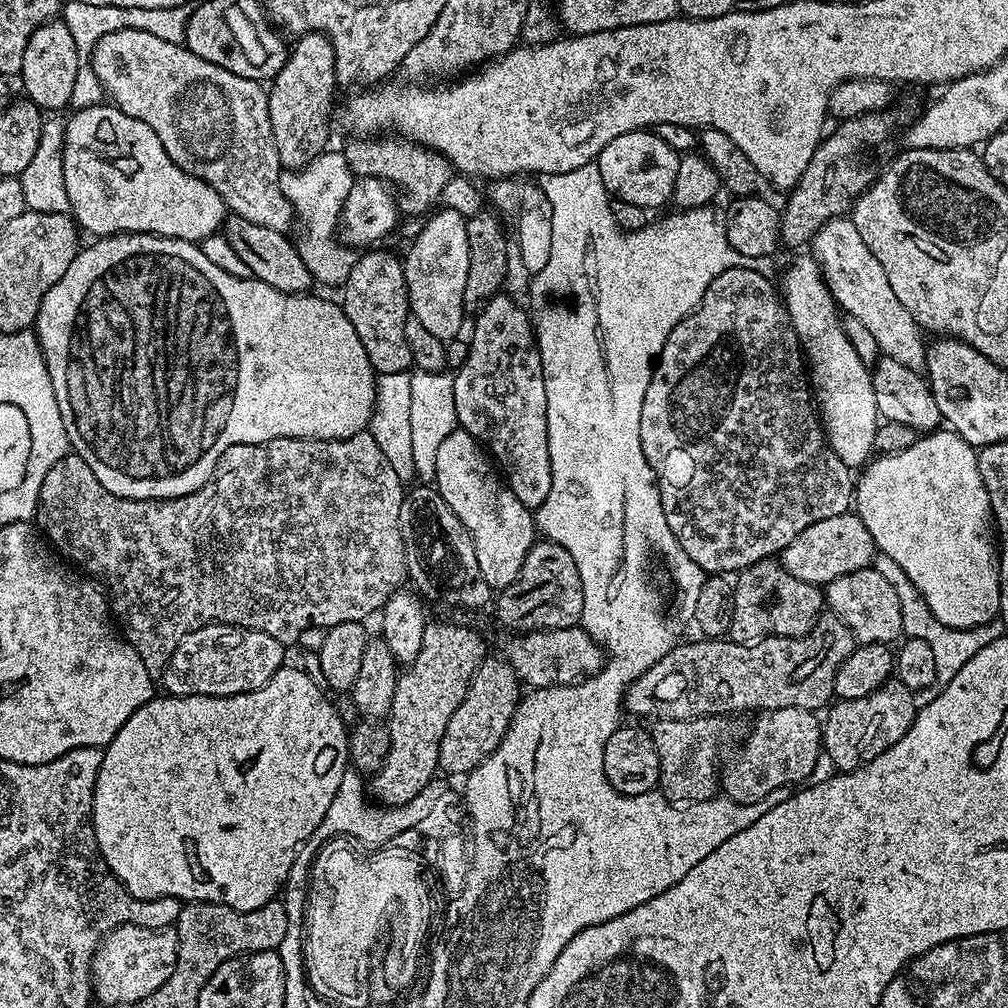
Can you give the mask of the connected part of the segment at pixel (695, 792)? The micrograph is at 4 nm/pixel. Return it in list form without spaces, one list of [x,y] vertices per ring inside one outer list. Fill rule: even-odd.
[[[705,716],[698,720],[656,720],[651,725],[650,731],[652,734],[652,741],[656,747],[658,754],[658,766],[660,767],[660,783],[658,785],[659,791],[662,793],[665,800],[677,805],[687,806],[689,804],[701,804],[703,800],[713,799],[718,792],[718,760],[716,764],[716,755],[720,752],[720,724],[722,724],[719,716]]]

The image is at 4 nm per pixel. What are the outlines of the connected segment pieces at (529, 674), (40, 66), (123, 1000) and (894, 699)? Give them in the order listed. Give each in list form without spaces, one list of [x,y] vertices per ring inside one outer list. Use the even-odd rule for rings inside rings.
[[[547,628],[545,632],[521,632],[508,644],[507,667],[516,671],[516,679],[529,689],[574,684],[595,676],[606,663],[606,653],[583,628]]]
[[[63,19],[49,20],[38,30],[34,30],[34,34],[30,34],[30,42],[26,42],[26,54],[22,58],[22,70],[19,75],[19,79],[24,80],[23,95],[41,110],[67,109],[81,65],[82,55],[77,50],[74,37]]]
[[[121,924],[101,940],[92,957],[92,990],[104,1004],[131,1006],[146,994],[154,994],[162,982],[174,974],[178,958],[175,927],[143,928],[140,924]]]
[[[889,678],[878,690],[863,698],[835,701],[825,715],[821,729],[823,753],[840,772],[852,772],[864,767],[878,754],[898,742],[913,724],[918,711],[915,693],[900,680]]]

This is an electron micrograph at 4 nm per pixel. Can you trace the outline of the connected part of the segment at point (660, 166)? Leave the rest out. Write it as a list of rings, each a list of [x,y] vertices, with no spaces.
[[[652,130],[631,132],[622,134],[622,138],[614,138],[614,142],[603,148],[594,162],[602,174],[606,190],[615,199],[634,202],[634,206],[649,210],[660,208],[664,203],[667,205],[672,199],[680,156]]]

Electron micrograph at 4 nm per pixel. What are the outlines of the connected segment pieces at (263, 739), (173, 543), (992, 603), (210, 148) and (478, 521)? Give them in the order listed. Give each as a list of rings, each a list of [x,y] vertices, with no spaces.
[[[280,667],[258,690],[237,696],[157,695],[142,705],[103,749],[104,757],[96,775],[92,799],[92,829],[100,857],[134,898],[157,900],[163,896],[174,896],[181,902],[205,900],[211,904],[230,906],[234,910],[258,910],[258,906],[266,906],[266,902],[277,899],[290,874],[296,849],[310,838],[310,834],[314,834],[314,830],[318,830],[318,822],[326,818],[326,810],[330,810],[330,802],[334,802],[334,794],[338,794],[338,782],[342,782],[342,774],[350,764],[349,729],[346,724],[344,728],[339,710],[324,697],[325,689],[315,675],[307,676],[300,668],[288,667]]]
[[[371,431],[359,432],[345,440],[303,440],[279,436],[261,444],[230,446],[230,450],[222,454],[210,479],[198,491],[173,500],[131,500],[110,494],[110,490],[98,482],[94,470],[90,470],[80,456],[69,454],[54,462],[54,466],[50,466],[50,474],[42,478],[34,520],[47,543],[65,561],[71,562],[81,573],[103,585],[123,639],[128,640],[134,650],[138,650],[138,658],[142,658],[142,666],[146,666],[148,673],[153,678],[160,678],[182,638],[202,626],[233,624],[235,628],[253,628],[256,632],[270,634],[270,638],[279,644],[291,646],[303,632],[311,628],[327,630],[342,622],[364,622],[371,612],[379,613],[393,592],[403,585],[400,583],[405,583],[408,574],[400,529],[400,511],[405,491],[405,481],[394,474],[390,462],[386,462],[382,450],[378,450],[378,442]]]
[[[887,454],[877,455],[859,473],[855,481],[854,512],[866,526],[866,530],[870,530],[870,538],[876,543],[877,553],[881,556],[889,556],[894,562],[898,562],[898,566],[902,566],[902,570],[906,570],[906,578],[914,582],[914,586],[920,591],[920,596],[935,620],[942,622],[948,628],[977,628],[999,617],[1000,561],[998,548],[994,543],[994,521],[990,498],[987,496],[985,500],[980,500],[980,492],[940,492],[940,460],[892,460]]]
[[[126,28],[106,34],[93,46],[90,65],[107,99],[130,118],[146,122],[181,170],[218,190],[231,215],[285,233],[291,224],[293,227],[292,204],[282,194],[280,185],[282,165],[270,126],[268,93],[261,81],[238,78],[238,74],[230,74],[230,70],[198,58],[183,43],[175,44],[140,29]]]
[[[459,426],[453,427],[452,432],[446,434],[446,438],[438,446],[434,487],[446,502],[446,506],[450,506],[454,514],[458,514],[458,522],[466,526],[474,542],[474,554],[478,554],[478,570],[482,570],[482,578],[486,578],[486,582],[494,590],[510,586],[510,582],[518,578],[522,570],[522,562],[526,562],[526,554],[538,539],[536,522],[530,509],[522,506],[518,498],[514,498],[514,494],[502,479],[501,473],[494,467],[489,453],[482,447],[481,441]]]

